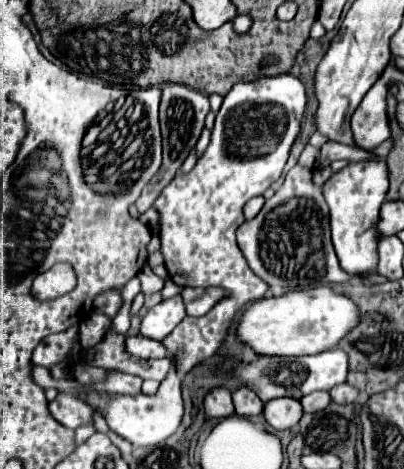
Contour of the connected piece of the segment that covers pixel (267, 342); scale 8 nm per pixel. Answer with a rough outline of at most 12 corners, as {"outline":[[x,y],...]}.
{"outline":[[329,286],[253,302],[239,338],[257,354],[331,350],[361,322]]}

